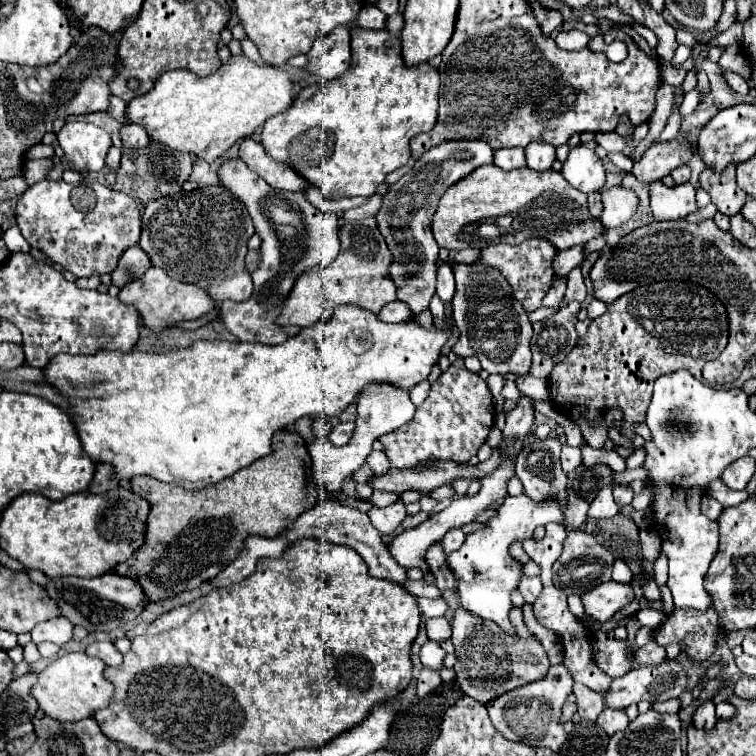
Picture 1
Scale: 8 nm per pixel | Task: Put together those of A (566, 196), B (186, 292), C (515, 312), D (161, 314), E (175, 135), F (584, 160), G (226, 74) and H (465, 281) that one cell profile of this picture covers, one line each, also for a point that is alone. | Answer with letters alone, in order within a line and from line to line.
A
B D
C H
E G
F

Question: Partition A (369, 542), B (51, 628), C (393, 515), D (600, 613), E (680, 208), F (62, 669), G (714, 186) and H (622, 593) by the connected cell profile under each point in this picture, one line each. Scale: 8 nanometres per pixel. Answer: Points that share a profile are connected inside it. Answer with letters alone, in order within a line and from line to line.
A
B
C
D H
E
F
G

